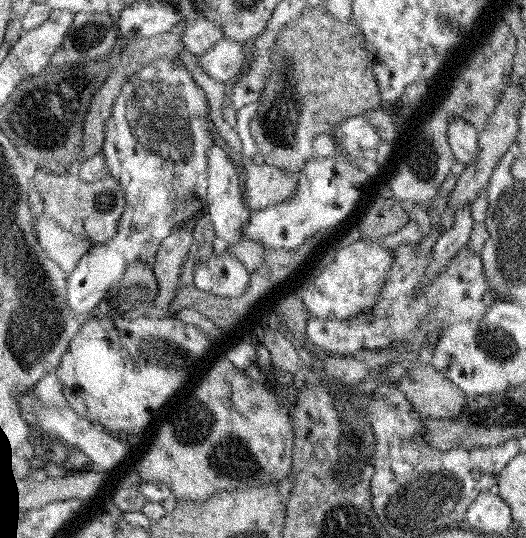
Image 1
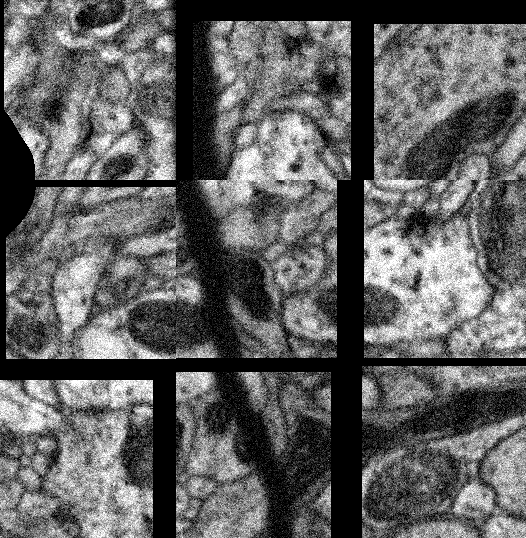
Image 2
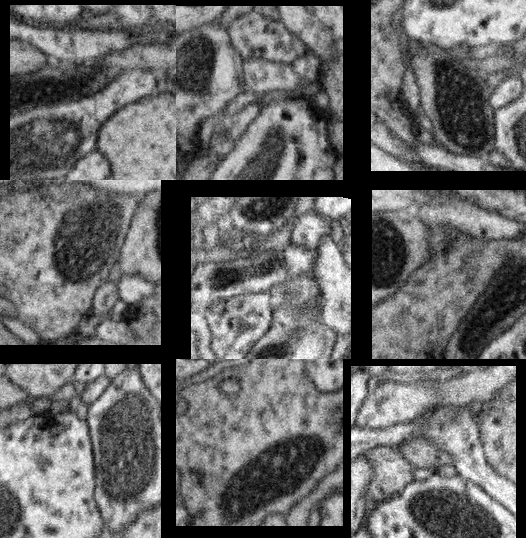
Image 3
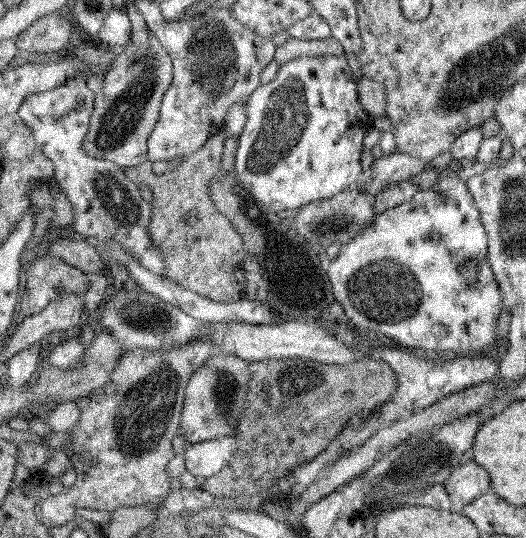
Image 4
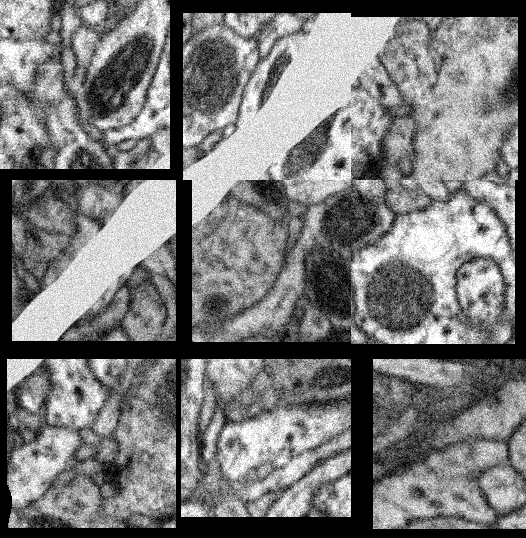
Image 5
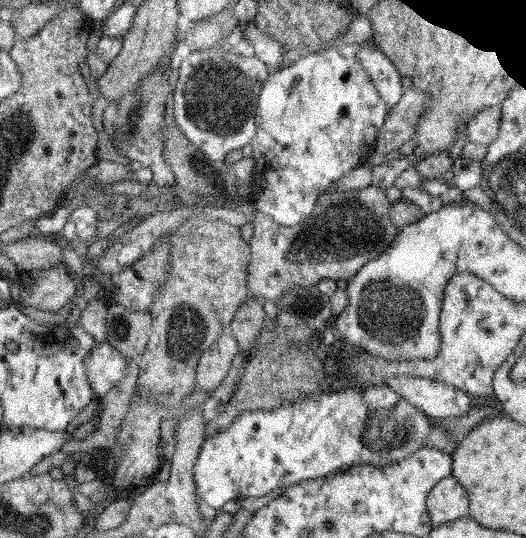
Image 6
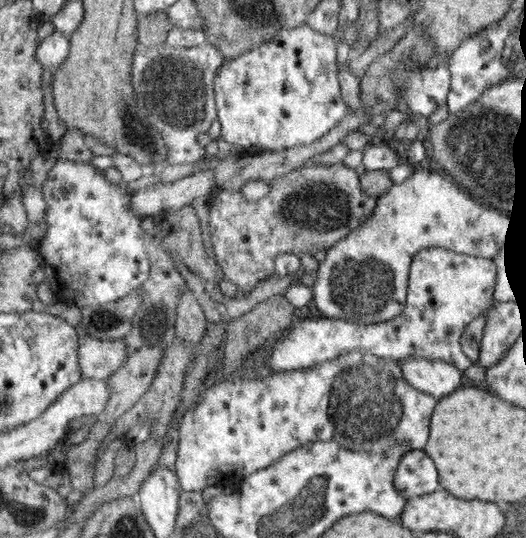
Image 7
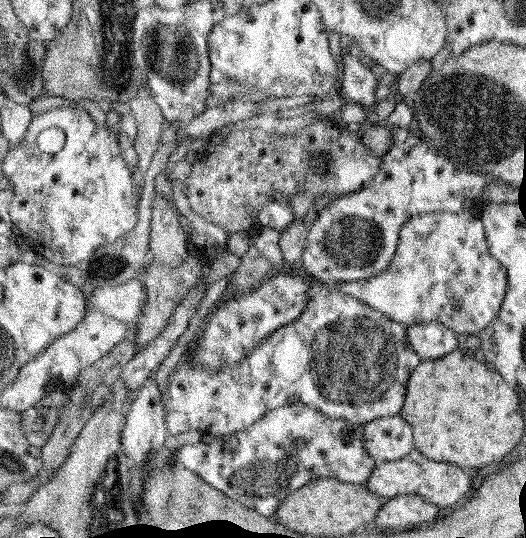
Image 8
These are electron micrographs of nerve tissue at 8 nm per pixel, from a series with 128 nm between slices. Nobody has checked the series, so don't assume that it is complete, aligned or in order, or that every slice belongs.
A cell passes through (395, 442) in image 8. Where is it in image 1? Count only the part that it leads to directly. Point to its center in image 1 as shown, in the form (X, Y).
(490, 513)

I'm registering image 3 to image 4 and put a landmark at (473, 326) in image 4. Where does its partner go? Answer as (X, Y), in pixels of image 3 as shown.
(102, 16)

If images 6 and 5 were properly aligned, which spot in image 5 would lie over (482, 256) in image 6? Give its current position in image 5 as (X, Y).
(500, 244)

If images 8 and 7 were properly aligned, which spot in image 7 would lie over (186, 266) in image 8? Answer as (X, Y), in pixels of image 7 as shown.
(201, 314)

